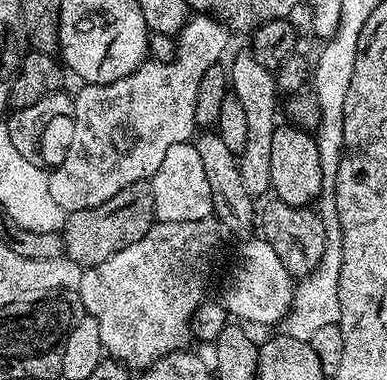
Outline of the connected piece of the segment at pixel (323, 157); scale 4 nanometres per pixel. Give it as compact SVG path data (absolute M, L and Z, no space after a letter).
M319 51L311 71L311 88L317 95L321 109L320 125L315 132L315 141L316 148L319 149L320 169L323 172L323 185L317 202L317 212L324 225L324 253L316 269L296 284L293 290L292 305L281 323L284 334L305 342L309 342L312 334L316 330L320 330L320 327L338 324L341 317L339 274L342 268L342 235L338 210L335 206L334 189L339 161L342 159L343 104L347 99L347 90L351 85L355 63L333 63L333 67L329 67L329 79L325 79L325 75L321 75L321 67L325 67L325 63L329 63L329 59L325 59L325 54Z

